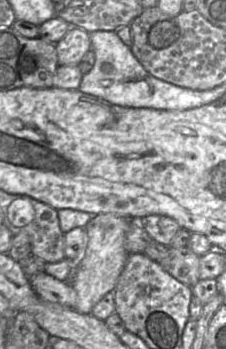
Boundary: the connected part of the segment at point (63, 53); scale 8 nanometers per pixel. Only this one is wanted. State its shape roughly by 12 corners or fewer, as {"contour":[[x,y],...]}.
{"contour":[[70,27],[56,44],[58,65],[78,66],[90,36]]}

